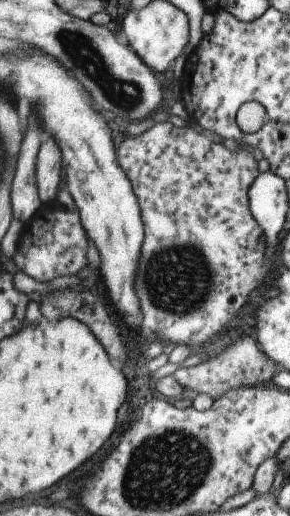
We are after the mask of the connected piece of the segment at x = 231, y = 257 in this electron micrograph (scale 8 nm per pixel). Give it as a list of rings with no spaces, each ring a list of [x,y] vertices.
[[[169,119],[155,122],[117,147],[115,157],[137,197],[145,231],[134,275],[144,335],[155,335],[163,343],[185,344],[195,351],[207,339],[228,328],[249,293],[269,272],[272,259],[270,256],[263,260],[264,233],[247,207],[247,188],[259,173],[258,156],[247,147],[239,148],[229,151],[204,131],[195,133],[187,125],[173,127]]]

